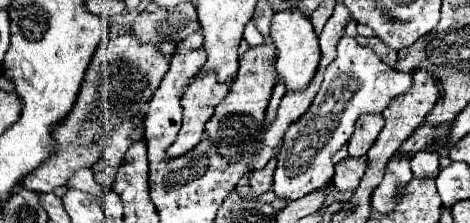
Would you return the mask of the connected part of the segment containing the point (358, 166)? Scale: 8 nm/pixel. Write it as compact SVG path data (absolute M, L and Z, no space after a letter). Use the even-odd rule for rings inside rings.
M365 156L363 158L345 158L343 162L335 164L335 176L333 186L339 192L355 190L359 186L359 180L365 172Z

